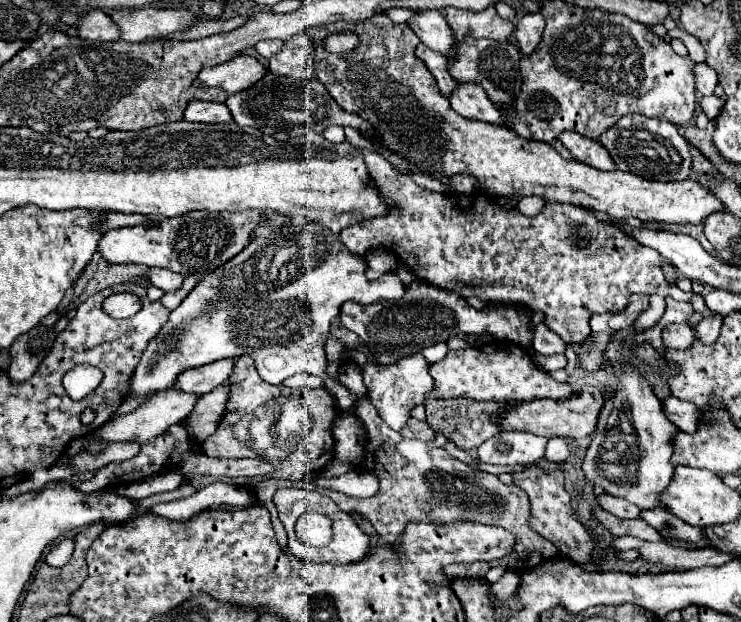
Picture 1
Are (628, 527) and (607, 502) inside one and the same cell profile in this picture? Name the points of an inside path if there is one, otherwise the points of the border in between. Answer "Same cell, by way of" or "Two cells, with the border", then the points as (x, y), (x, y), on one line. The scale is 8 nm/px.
Two cells, with the border (597, 503), (600, 503), (600, 506), (606, 512), (609, 512), (610, 514), (616, 516), (616, 518), (621, 518), (622, 520), (631, 520), (642, 517)

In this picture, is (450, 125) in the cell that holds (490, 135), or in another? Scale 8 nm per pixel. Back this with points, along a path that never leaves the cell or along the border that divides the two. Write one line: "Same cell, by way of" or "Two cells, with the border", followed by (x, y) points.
Same cell, by way of (463, 127)

